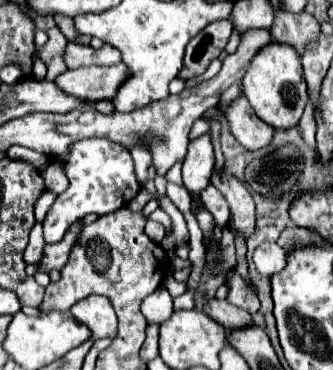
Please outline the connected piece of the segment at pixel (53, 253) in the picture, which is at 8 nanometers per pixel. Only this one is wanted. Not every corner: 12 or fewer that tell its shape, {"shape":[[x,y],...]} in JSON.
{"shape":[[74,222],[62,242],[46,244],[38,270],[62,270],[82,230]]}

